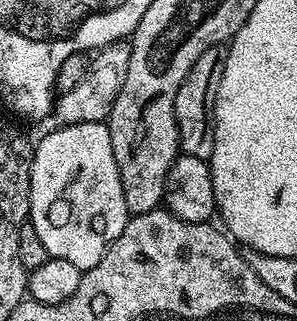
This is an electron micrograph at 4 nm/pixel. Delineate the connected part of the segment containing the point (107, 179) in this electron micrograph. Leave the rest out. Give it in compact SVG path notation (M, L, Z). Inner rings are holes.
M84 122L83 124L64 124L55 127L55 132L50 132L42 141L36 144L33 149L33 160L31 162L31 190L30 190L30 214L28 223L36 228L36 233L40 240L44 242L44 247L50 258L64 258L64 262L72 262L72 266L80 269L91 268L104 258L108 246L120 238L128 219L126 203L124 202L124 190L120 182L120 170L116 166L116 158L112 154L112 138L110 137L109 127L102 122Z

